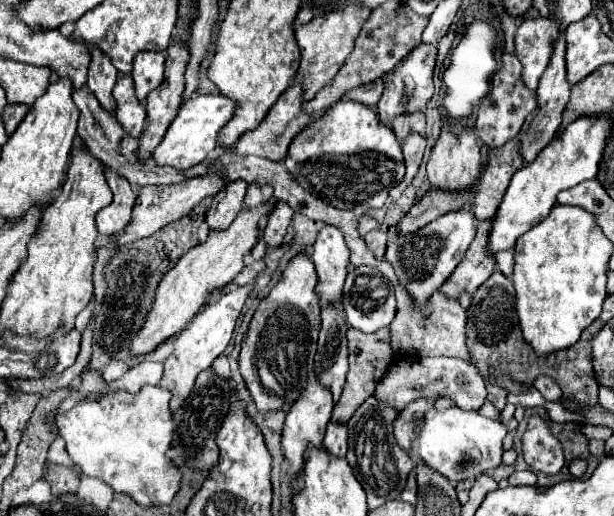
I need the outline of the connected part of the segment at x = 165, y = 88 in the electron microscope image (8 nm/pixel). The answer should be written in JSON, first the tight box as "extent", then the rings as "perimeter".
{"extent":[139,43,189,157],"perimeter":[[[173,43],[167,47],[167,59],[165,59],[165,79],[163,83],[151,91],[147,95],[147,103],[145,103],[145,109],[147,109],[147,125],[145,125],[145,131],[141,135],[141,145],[139,145],[139,157],[151,157],[153,149],[163,141],[163,135],[167,131],[167,127],[171,125],[171,121],[175,119],[181,103],[183,103],[183,91],[185,91],[185,67],[189,63],[189,49],[185,45],[179,45],[179,43]]]}

